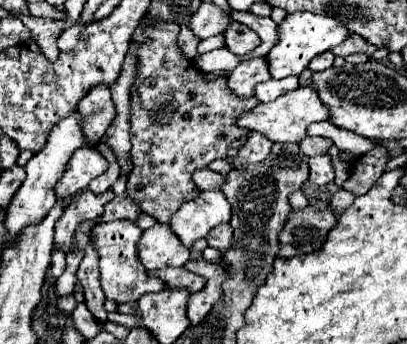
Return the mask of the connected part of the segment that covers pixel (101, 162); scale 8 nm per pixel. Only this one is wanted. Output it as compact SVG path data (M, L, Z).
M92 146L78 148L72 154L70 162L66 164L62 178L54 186L56 198L70 198L76 192L82 192L84 188L88 188L90 180L104 174L106 168L108 168L108 162L96 152L96 148Z

